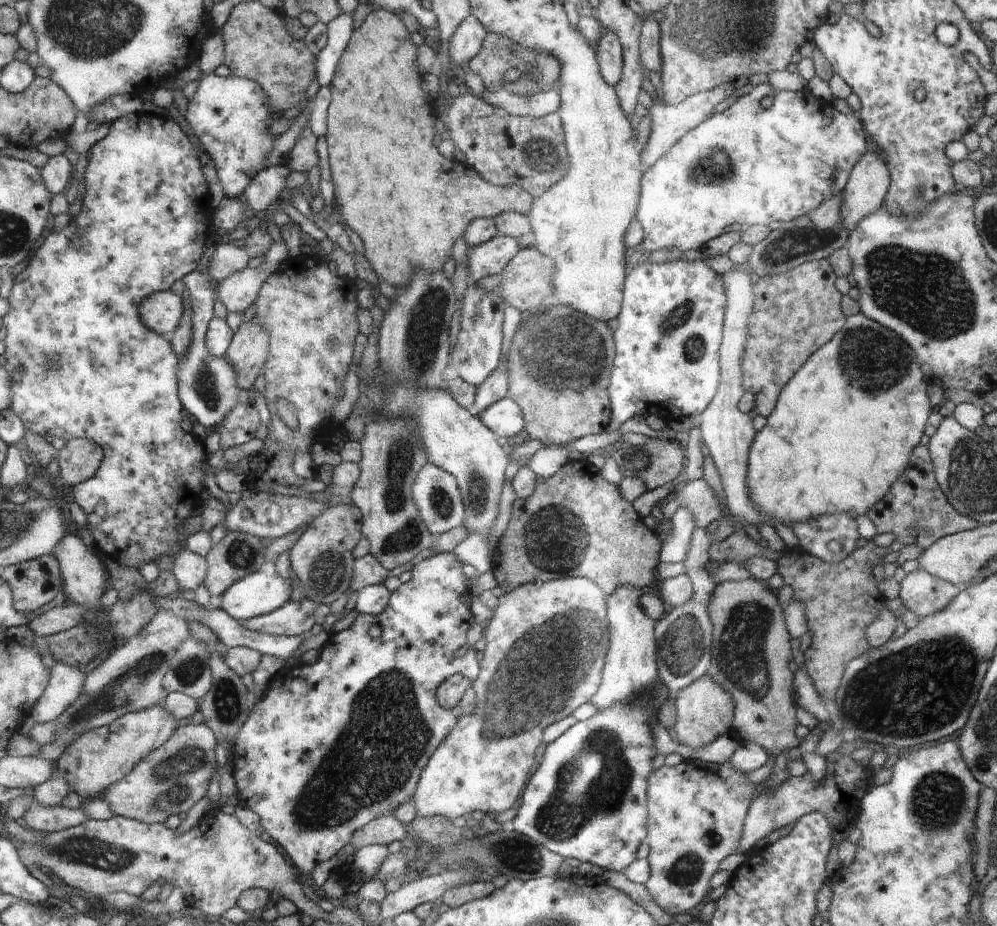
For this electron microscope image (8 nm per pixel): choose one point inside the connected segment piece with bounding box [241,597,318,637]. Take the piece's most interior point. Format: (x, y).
(295, 618)

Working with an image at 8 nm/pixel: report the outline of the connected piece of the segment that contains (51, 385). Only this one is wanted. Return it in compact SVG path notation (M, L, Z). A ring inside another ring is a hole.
M132 113L111 124L108 136L94 146L90 152L90 162L85 174L86 190L82 210L74 216L67 227L54 234L48 233L37 251L32 255L30 264L16 278L12 296L9 298L9 312L4 317L7 329L6 343L7 368L10 376L14 376L14 404L12 409L22 418L26 424L26 430L34 430L42 436L63 438L67 442L74 438L90 439L100 443L106 452L105 463L98 474L86 482L74 487L76 502L84 508L90 520L90 528L96 536L98 553L112 558L123 564L140 570L146 563L155 563L162 555L180 556L184 550L188 550L188 539L179 540L180 528L188 524L196 509L202 509L207 500L202 498L206 488L206 474L203 466L208 464L208 454L204 452L204 446L192 446L196 439L190 435L191 443L188 444L188 432L180 430L184 421L184 405L180 400L180 357L174 350L171 337L158 334L156 330L148 328L142 320L140 308L148 298L160 291L172 291L174 285L182 278L186 278L190 272L194 272L204 258L206 244L210 238L210 232L214 228L214 196L210 192L210 184L204 174L204 164L200 156L196 154L195 144L190 136L184 132L184 128L170 116L161 116L151 113Z

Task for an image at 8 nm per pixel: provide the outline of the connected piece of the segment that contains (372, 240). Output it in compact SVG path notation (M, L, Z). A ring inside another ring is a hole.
M374 10L371 12L361 26L353 30L352 36L346 46L346 50L342 53L336 74L331 80L331 101L327 110L327 130L326 142L328 143L328 158L332 182L334 185L334 206L340 221L350 226L364 242L366 248L364 254L370 262L370 266L374 268L378 278L385 279L390 286L394 288L406 288L416 266L424 268L428 272L446 272L446 268L450 268L450 264L446 264L446 260L454 260L452 258L452 246L454 242L464 236L464 232L474 219L488 217L493 219L496 215L503 212L515 212L529 216L533 210L533 196L526 192L520 186L494 186L474 168L463 161L459 156L450 159L446 156L446 152L442 152L442 148L438 148L438 107L434 96L426 93L426 88L422 88L422 82L426 72L418 72L416 70L416 50L418 44L414 44L414 32L408 32L408 28L402 22L402 12L388 12L388 10Z

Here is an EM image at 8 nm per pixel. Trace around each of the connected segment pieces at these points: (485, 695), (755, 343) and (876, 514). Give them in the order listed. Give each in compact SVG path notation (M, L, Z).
M562 577L542 583L528 583L499 598L498 606L492 618L484 624L483 636L484 640L486 640L486 647L480 653L480 658L482 659L482 662L480 662L481 674L477 676L474 684L472 684L478 694L478 710L458 719L454 728L450 730L448 736L438 745L434 754L424 766L411 800L416 809L416 816L432 818L440 815L452 821L458 816L464 815L468 817L470 813L476 812L476 810L500 814L500 812L506 812L509 808L519 808L519 805L522 804L522 794L524 794L526 786L529 784L529 779L532 778L534 772L537 771L538 764L540 764L540 762L538 763L538 748L542 748L542 744L546 744L544 739L546 728L553 721L572 716L576 708L593 698L598 687L602 684L606 646L608 646L608 608L609 606L606 606L604 596L602 596L598 585L586 577Z
M827 259L804 262L778 274L761 276L753 283L752 314L748 316L748 338L742 372L744 388L756 397L756 414L772 414L780 390L792 375L844 326L846 316L840 308L840 292L834 286L834 268Z
M918 444L909 461L910 468L906 470L905 476L902 476L902 480L898 480L898 484L890 488L890 496L885 496L886 500L882 499L882 504L876 504L867 512L879 534L890 532L897 536L902 544L916 544L925 549L942 537L972 530L979 525L949 503L948 497L937 482L936 469L927 447Z

